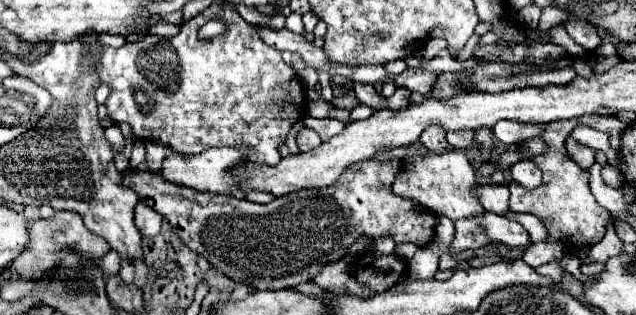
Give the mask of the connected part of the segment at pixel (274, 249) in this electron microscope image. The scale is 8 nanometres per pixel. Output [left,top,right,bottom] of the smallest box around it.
[122,160,436,290]

